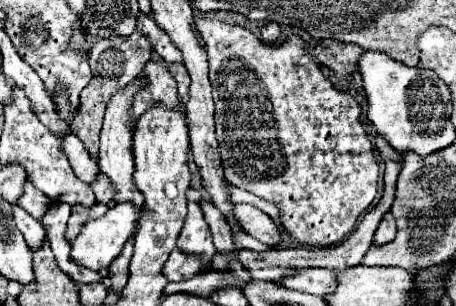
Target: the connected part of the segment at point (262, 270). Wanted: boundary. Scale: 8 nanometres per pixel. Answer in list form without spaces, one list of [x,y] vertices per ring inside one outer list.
[[[386,162],[386,172],[384,172],[384,194],[380,198],[380,202],[362,218],[362,222],[358,224],[358,228],[344,238],[342,242],[328,246],[328,248],[272,248],[266,250],[262,254],[258,252],[250,252],[250,250],[240,250],[236,252],[238,260],[242,262],[242,266],[252,274],[254,280],[266,280],[266,282],[280,282],[286,274],[290,274],[290,270],[306,270],[306,268],[328,268],[328,270],[346,270],[350,266],[358,266],[362,256],[366,254],[366,250],[372,246],[372,236],[382,220],[382,216],[390,210],[392,202],[394,202],[394,192],[396,192],[396,178],[400,174],[400,162]]]

